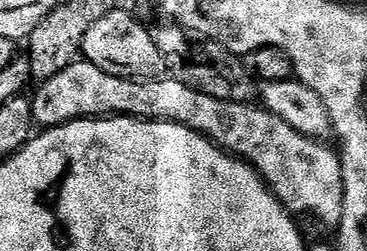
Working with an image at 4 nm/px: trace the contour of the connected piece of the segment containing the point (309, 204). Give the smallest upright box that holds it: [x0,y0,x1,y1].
[30,61,342,229]

